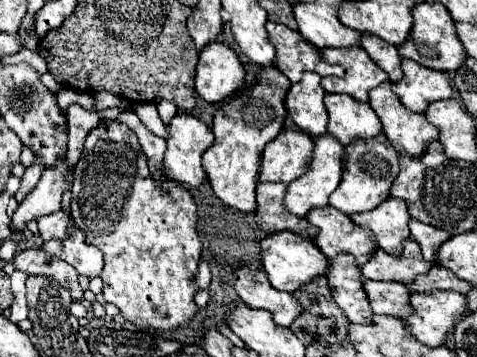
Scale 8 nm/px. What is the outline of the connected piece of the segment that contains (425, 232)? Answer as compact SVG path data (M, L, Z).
M410 219L408 223L410 227L410 235L418 241L420 249L422 249L422 255L426 257L426 261L434 261L434 253L438 251L438 247L450 239L450 233L446 233L444 229L436 229L436 227L430 227L426 223L420 223L420 221L414 221Z

